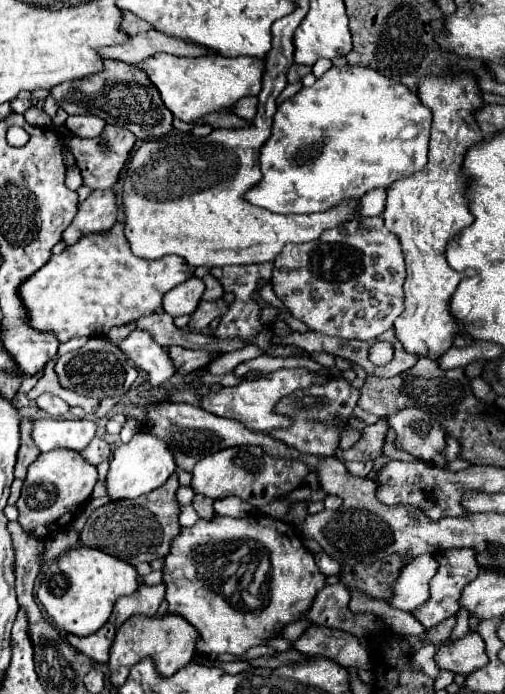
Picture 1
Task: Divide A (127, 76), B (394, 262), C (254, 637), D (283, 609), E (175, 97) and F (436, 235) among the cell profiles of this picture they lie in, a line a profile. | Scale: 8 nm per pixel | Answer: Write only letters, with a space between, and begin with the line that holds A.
A
B
C D
E
F

